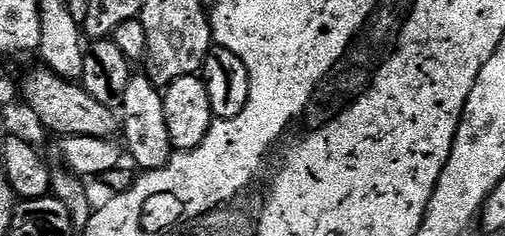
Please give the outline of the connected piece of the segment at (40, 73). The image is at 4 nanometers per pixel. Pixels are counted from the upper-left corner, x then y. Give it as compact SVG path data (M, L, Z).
M47 68L32 70L22 78L22 102L32 109L32 114L55 136L94 136L112 138L118 130L118 114L113 107L98 104L90 92L84 90L79 81L63 78Z

